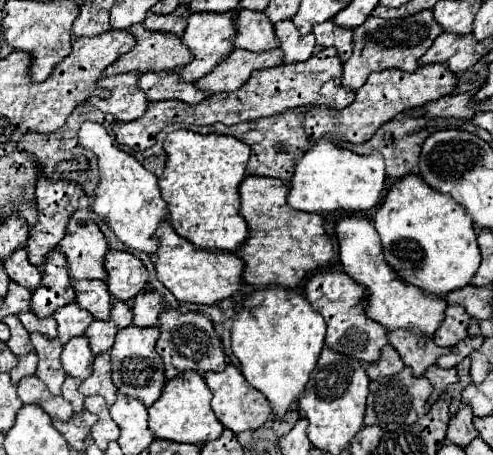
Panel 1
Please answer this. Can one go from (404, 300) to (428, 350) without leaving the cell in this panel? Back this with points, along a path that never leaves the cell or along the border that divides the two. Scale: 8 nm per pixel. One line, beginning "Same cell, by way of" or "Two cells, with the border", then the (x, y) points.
Two cells, with the border (389, 332), (396, 332), (398, 329), (407, 329), (408, 331), (416, 330), (417, 332), (420, 332), (423, 336), (433, 338)

